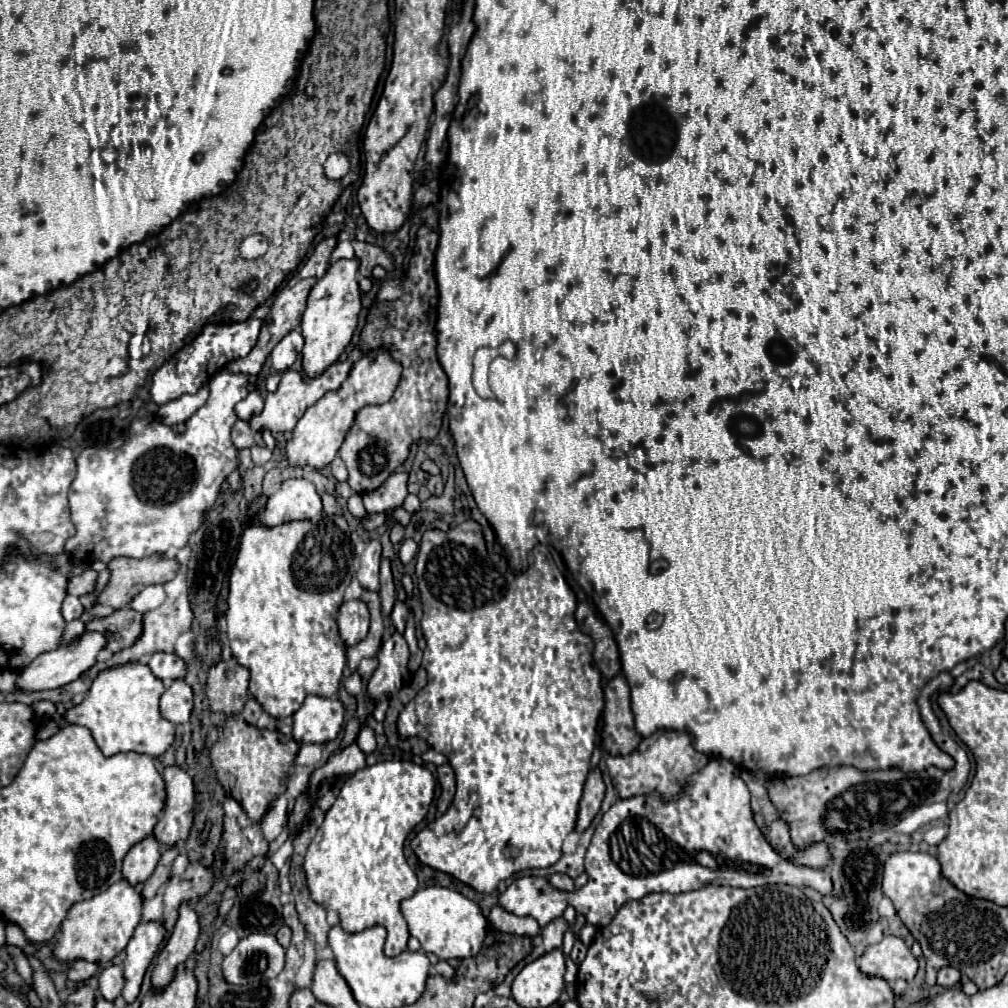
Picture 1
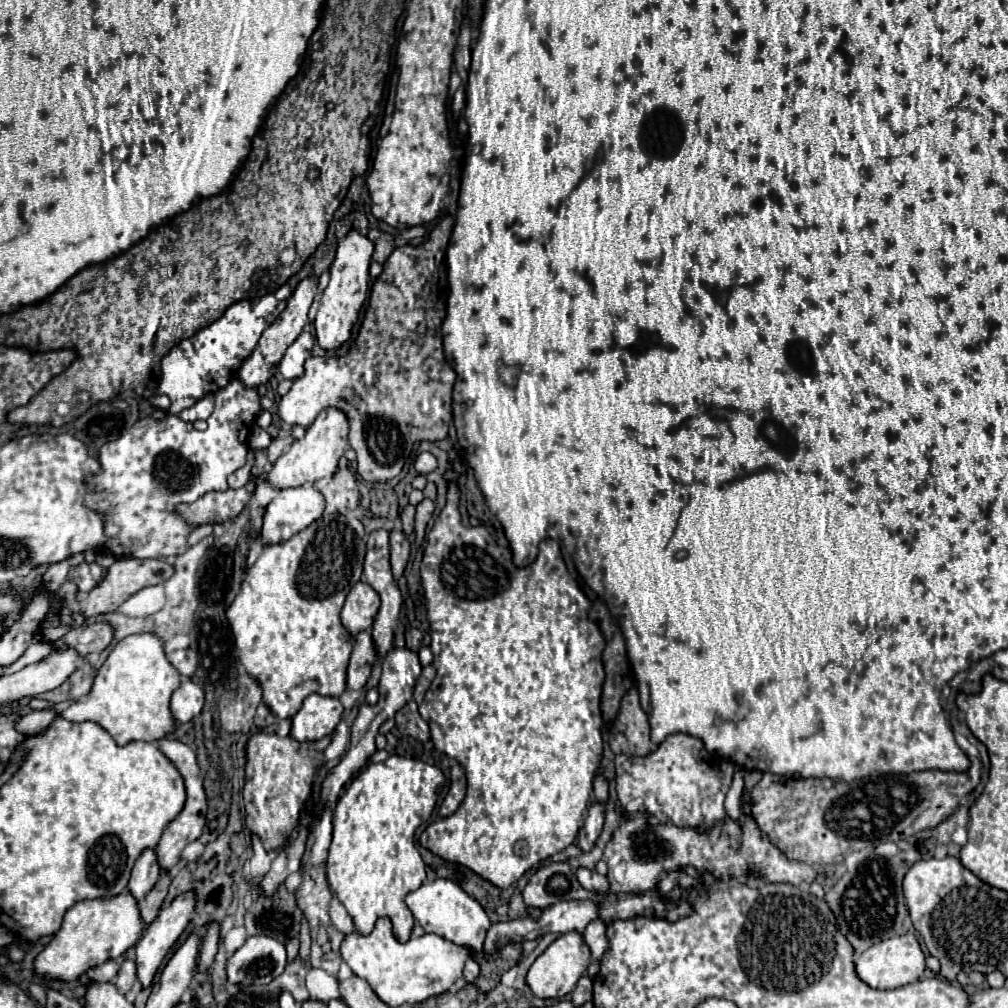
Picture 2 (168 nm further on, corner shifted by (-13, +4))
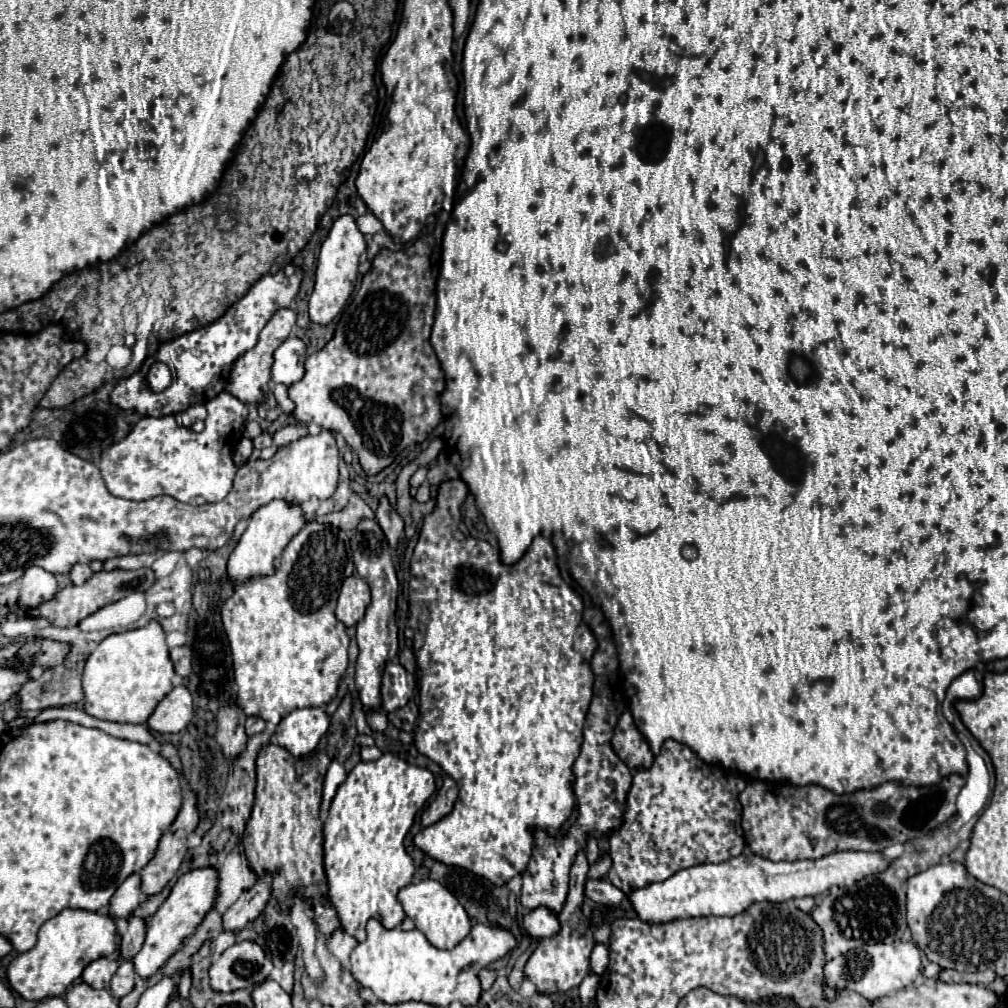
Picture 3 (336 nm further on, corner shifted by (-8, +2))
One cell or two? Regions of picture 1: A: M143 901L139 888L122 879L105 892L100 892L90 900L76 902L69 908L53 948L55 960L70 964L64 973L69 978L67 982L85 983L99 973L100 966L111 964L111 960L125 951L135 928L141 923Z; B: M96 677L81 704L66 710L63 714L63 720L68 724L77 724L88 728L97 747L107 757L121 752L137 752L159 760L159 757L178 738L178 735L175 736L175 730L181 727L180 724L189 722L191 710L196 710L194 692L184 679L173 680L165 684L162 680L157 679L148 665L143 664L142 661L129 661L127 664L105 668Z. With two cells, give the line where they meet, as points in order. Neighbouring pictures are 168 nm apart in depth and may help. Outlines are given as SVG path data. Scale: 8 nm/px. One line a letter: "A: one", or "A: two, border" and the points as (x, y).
A: two, border (69, 963), (80, 958), (100, 965)
B: two, border (167, 684), (160, 695), (159, 712), (177, 727)

